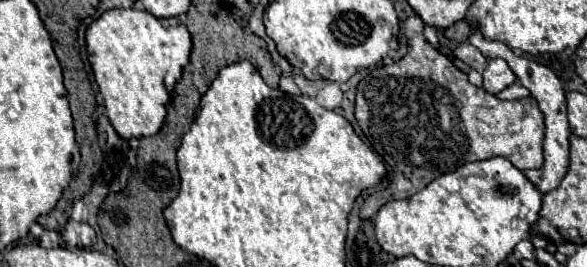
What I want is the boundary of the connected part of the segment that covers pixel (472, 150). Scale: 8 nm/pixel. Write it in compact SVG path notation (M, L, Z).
M409 17L405 21L405 37L409 41L407 55L389 67L375 69L357 85L357 103L355 103L357 123L363 129L369 143L373 145L373 149L393 169L391 185L385 191L373 193L361 205L361 219L373 217L373 213L379 207L383 207L387 201L411 197L413 193L429 185L435 177L455 171L457 167L471 161L481 161L501 155L521 171L543 165L542 144L545 127L543 127L543 114L535 105L535 101L531 97L521 101L501 101L495 95L487 95L481 87L471 85L467 75L459 71L449 57L445 57L441 51L437 51L425 41L423 27L425 23L421 21L421 17Z

